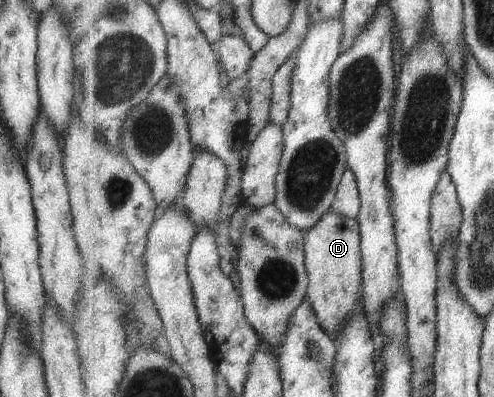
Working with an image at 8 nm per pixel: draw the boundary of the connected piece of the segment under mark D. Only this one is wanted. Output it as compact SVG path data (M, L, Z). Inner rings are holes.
M330 210L304 234L305 263L309 276L307 300L312 303L323 329L336 340L336 337L343 333L343 328L357 310L362 297L363 254L360 227L357 219L349 219L347 216L340 215L339 212Z

